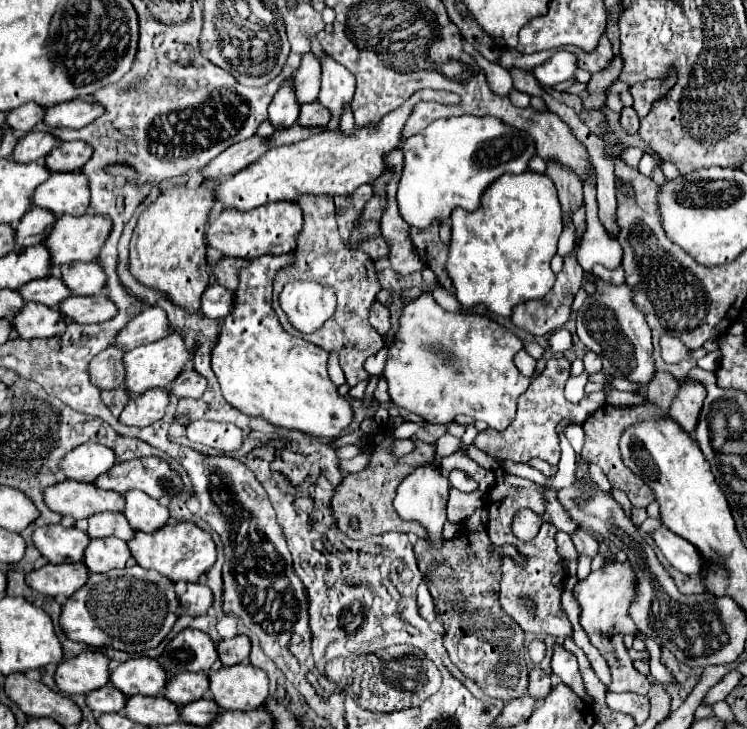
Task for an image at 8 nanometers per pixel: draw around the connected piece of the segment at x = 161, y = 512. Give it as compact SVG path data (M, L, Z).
M132 489L132 491L126 491L124 497L126 497L126 507L122 515L126 517L132 529L150 533L168 523L170 519L168 509L162 503L150 499L146 493Z

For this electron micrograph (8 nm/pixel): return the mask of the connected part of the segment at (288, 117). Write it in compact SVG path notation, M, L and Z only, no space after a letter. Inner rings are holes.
M286 81L268 107L268 121L274 129L288 129L296 123L298 111L300 105L294 99L294 89L290 89L290 81Z

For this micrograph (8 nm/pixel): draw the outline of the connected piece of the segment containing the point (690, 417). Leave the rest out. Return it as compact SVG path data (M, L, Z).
M682 383L676 399L672 401L670 415L672 421L676 421L686 433L694 433L698 425L698 415L702 411L706 389L700 383Z

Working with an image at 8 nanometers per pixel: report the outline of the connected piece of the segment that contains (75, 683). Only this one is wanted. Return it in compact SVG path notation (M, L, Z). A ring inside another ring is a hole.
M82 651L80 655L66 659L58 665L54 675L56 687L66 695L88 695L90 691L108 685L108 663L110 659L100 651Z

